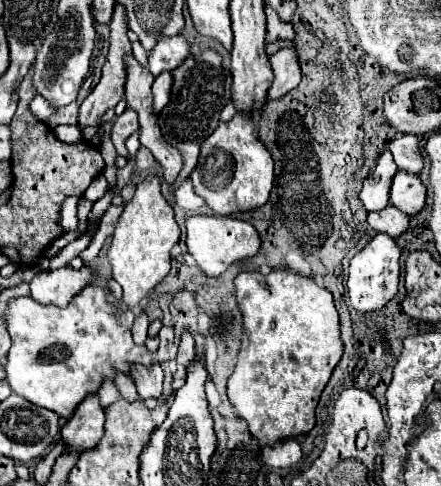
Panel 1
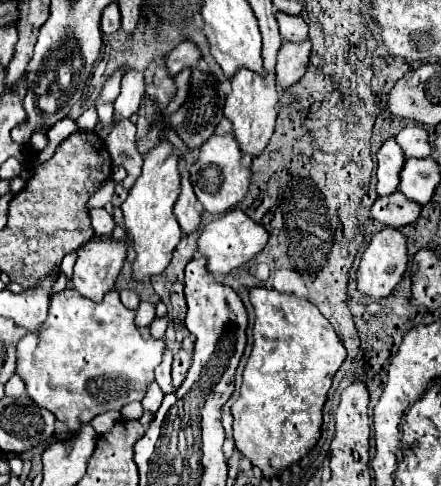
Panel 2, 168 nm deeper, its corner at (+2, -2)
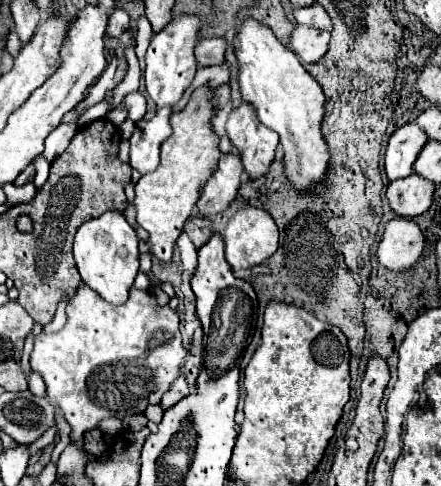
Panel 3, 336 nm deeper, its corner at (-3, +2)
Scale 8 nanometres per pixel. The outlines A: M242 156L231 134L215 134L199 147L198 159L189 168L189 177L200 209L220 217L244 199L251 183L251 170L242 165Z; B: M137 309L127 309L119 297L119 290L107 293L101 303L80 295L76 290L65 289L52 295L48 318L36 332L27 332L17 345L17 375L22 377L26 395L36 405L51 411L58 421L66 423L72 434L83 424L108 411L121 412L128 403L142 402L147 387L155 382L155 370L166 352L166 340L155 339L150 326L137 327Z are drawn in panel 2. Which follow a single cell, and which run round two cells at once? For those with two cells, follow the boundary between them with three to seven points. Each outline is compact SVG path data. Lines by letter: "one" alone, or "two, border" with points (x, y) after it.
A: one
B: one

